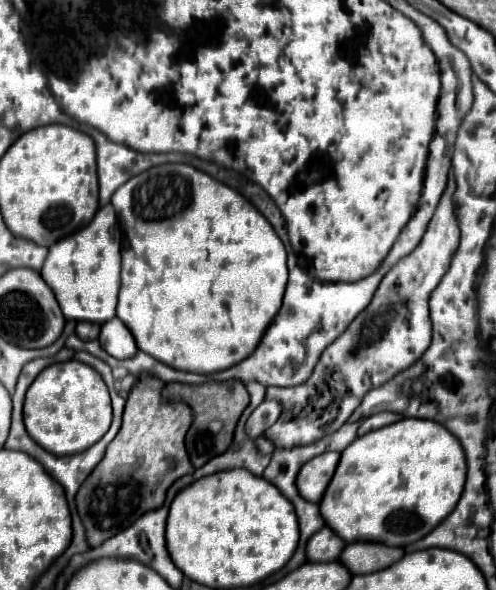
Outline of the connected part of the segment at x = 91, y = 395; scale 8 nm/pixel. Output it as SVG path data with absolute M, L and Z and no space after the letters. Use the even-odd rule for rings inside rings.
M65 361L49 365L31 383L25 395L23 421L35 443L53 455L75 455L95 445L111 425L109 389L89 365L81 361Z

